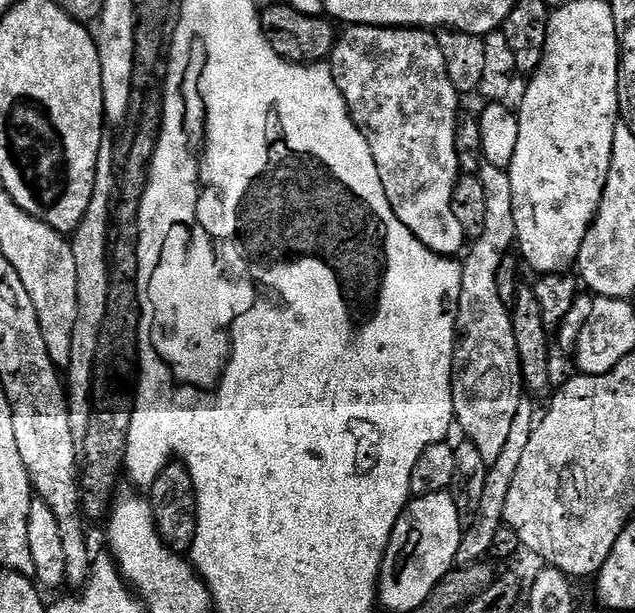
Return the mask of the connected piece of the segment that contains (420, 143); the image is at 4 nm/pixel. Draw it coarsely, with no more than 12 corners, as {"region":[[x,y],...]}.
{"region":[[369,28],[328,67],[396,218],[435,255],[460,93],[437,35]]}

